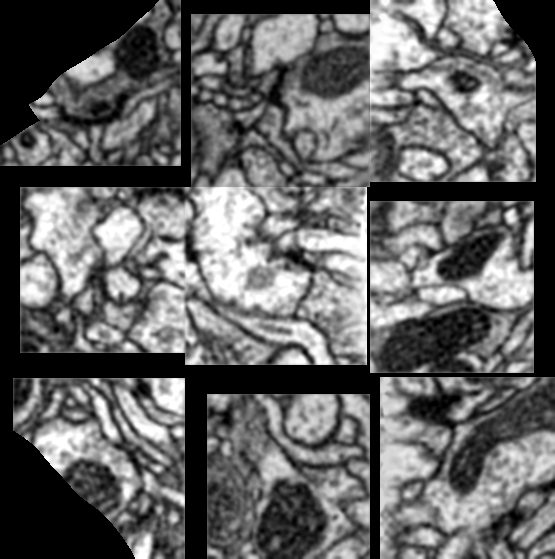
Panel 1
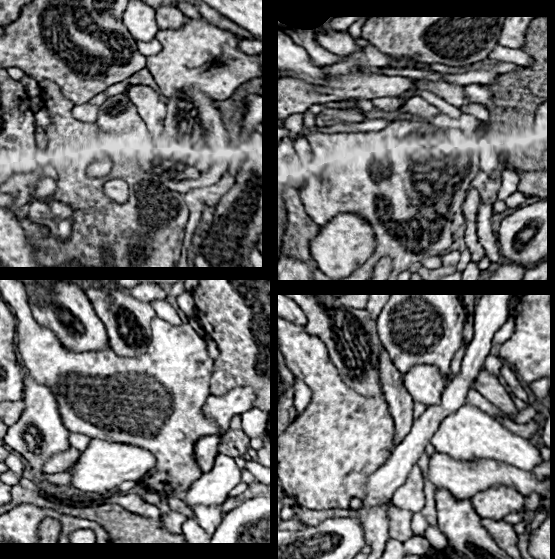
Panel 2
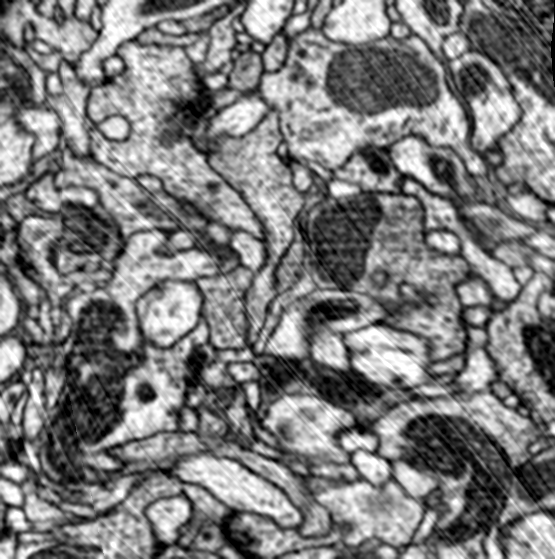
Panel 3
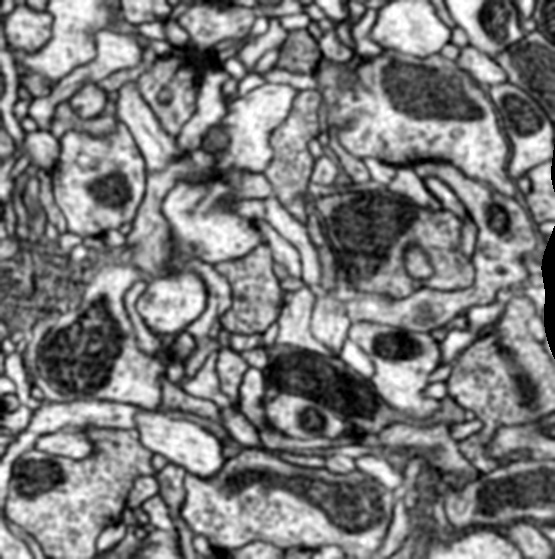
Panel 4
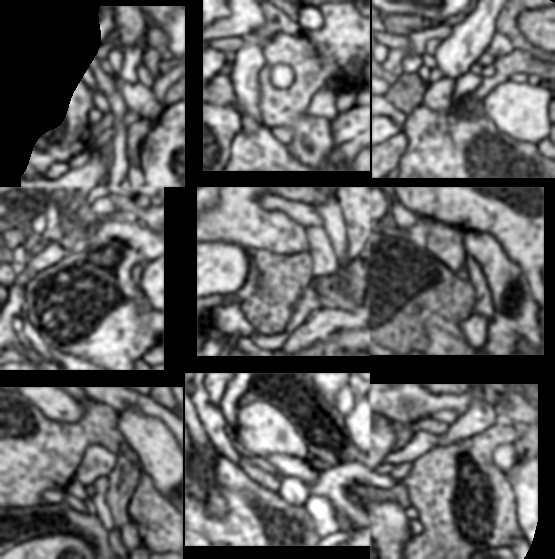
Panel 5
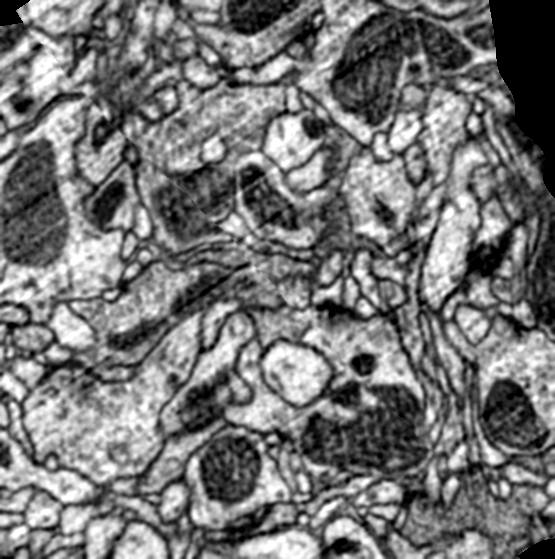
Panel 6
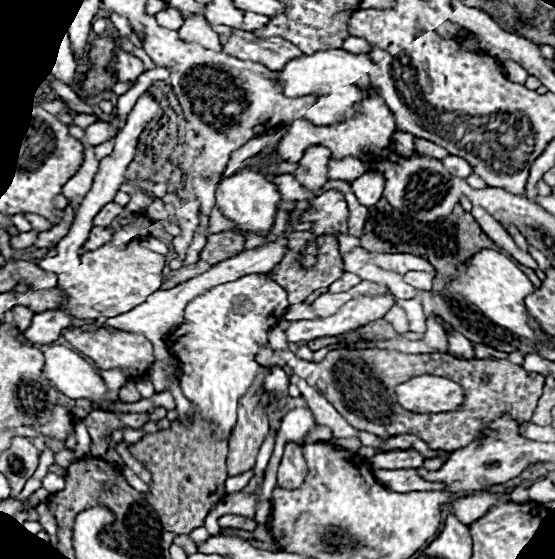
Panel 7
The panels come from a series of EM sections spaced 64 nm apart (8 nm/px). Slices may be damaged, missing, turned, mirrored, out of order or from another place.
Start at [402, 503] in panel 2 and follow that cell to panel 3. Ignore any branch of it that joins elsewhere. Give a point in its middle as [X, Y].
[74, 95]

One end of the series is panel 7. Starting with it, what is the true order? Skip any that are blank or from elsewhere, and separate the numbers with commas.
7, 1, 4, 5, 3, 6, 2

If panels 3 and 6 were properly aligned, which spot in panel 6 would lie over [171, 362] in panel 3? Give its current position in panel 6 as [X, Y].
[334, 343]

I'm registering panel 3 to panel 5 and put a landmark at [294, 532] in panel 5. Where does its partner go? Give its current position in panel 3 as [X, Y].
[395, 500]

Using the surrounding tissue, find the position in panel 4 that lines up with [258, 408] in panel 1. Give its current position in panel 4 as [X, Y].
[133, 271]

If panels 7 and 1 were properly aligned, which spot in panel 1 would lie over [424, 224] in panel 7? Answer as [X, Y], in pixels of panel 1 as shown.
[447, 343]

